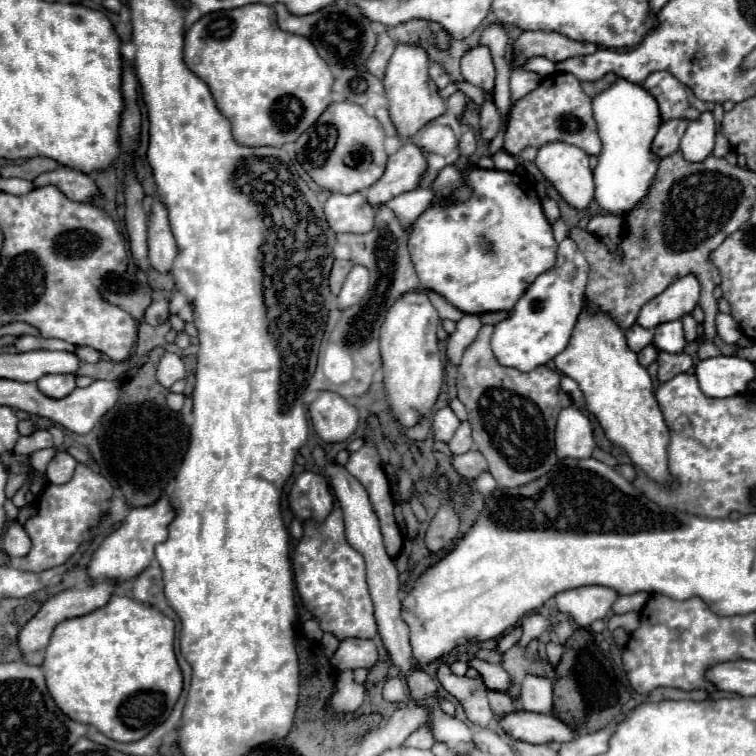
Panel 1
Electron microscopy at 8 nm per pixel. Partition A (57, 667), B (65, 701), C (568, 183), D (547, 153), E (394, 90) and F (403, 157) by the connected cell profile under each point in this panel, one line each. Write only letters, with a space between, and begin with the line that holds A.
A B
C D
E
F

